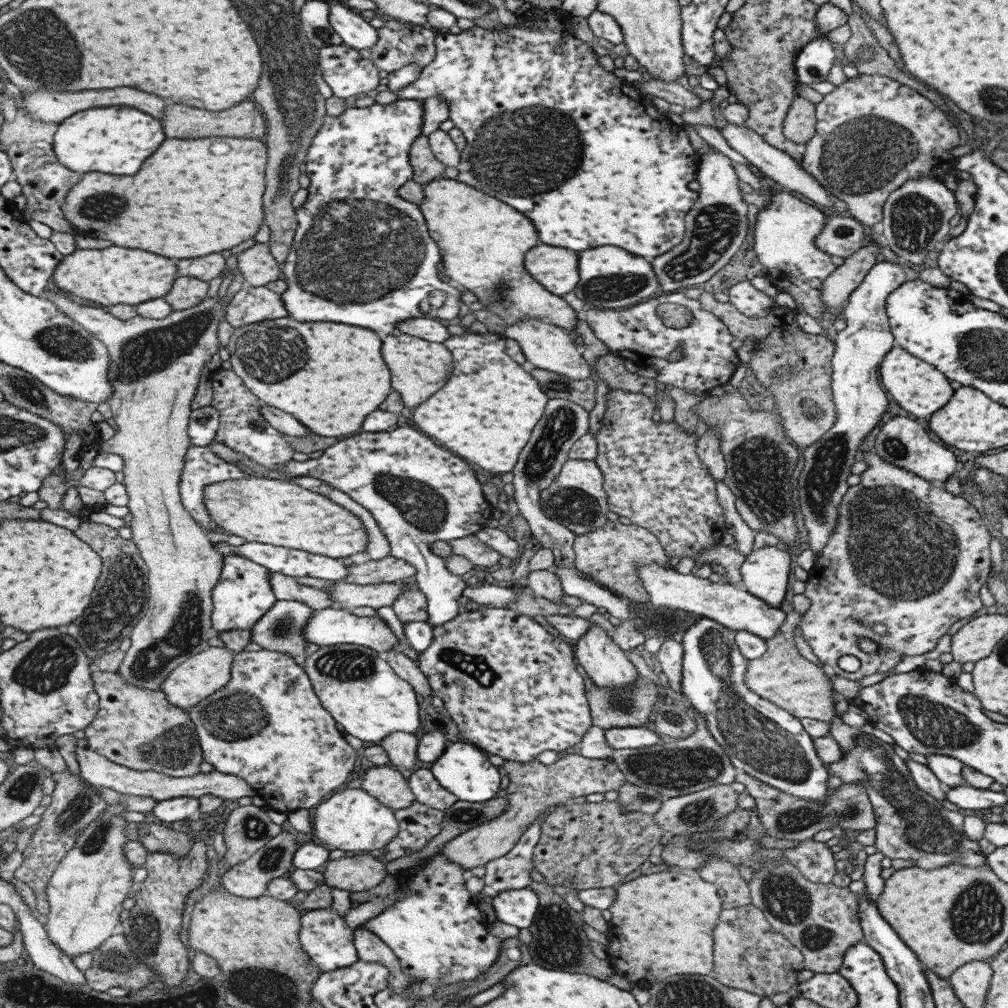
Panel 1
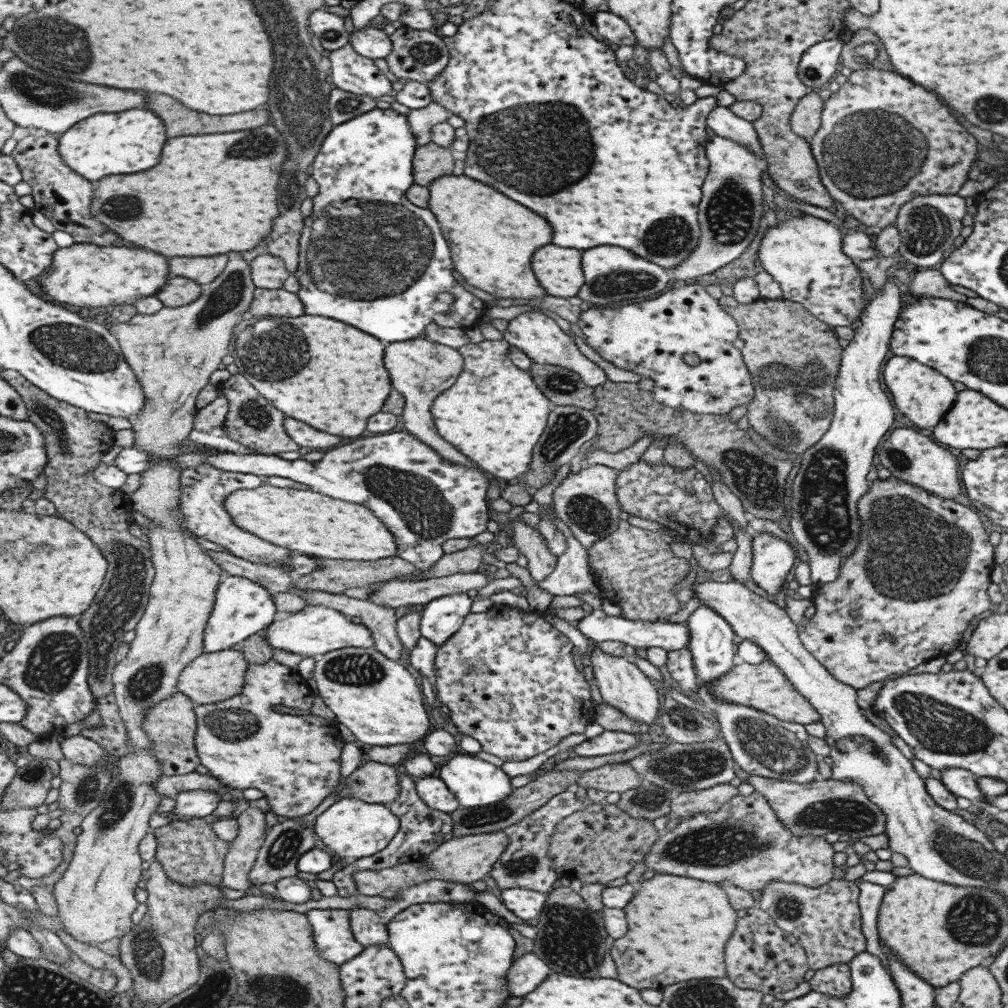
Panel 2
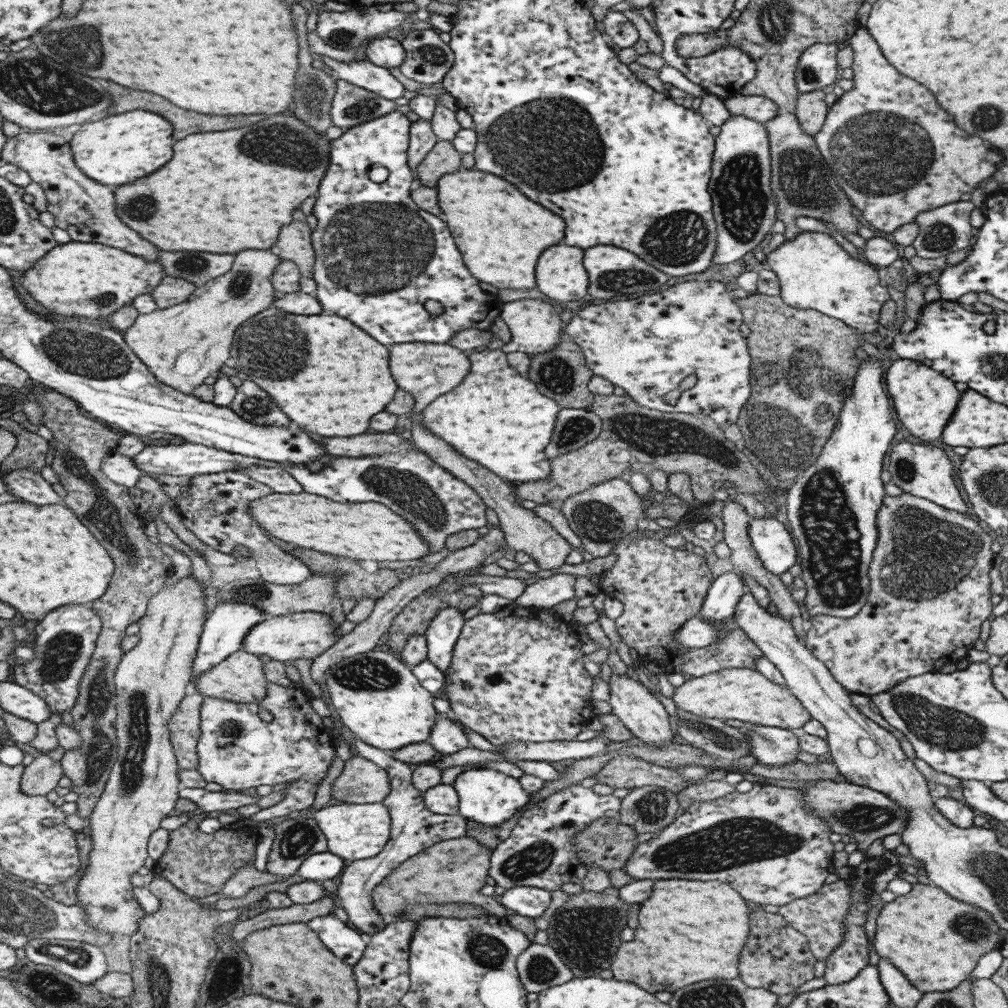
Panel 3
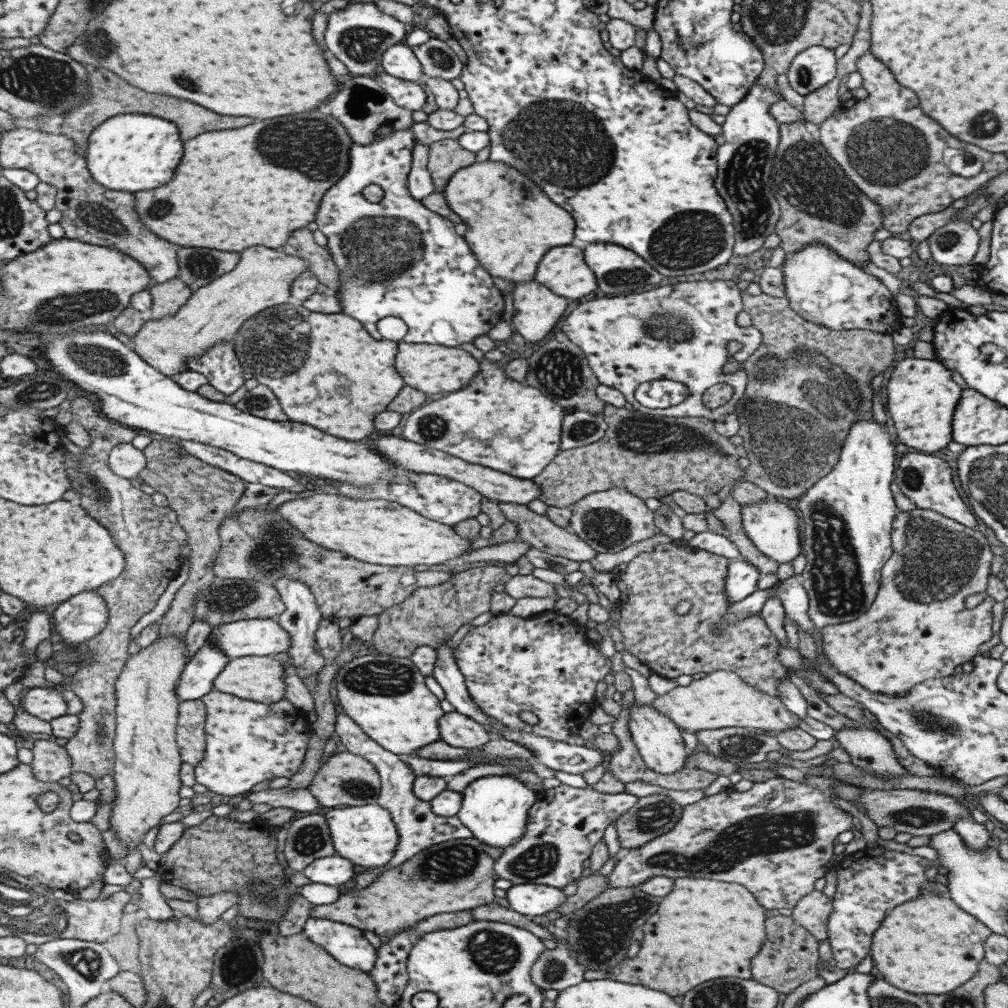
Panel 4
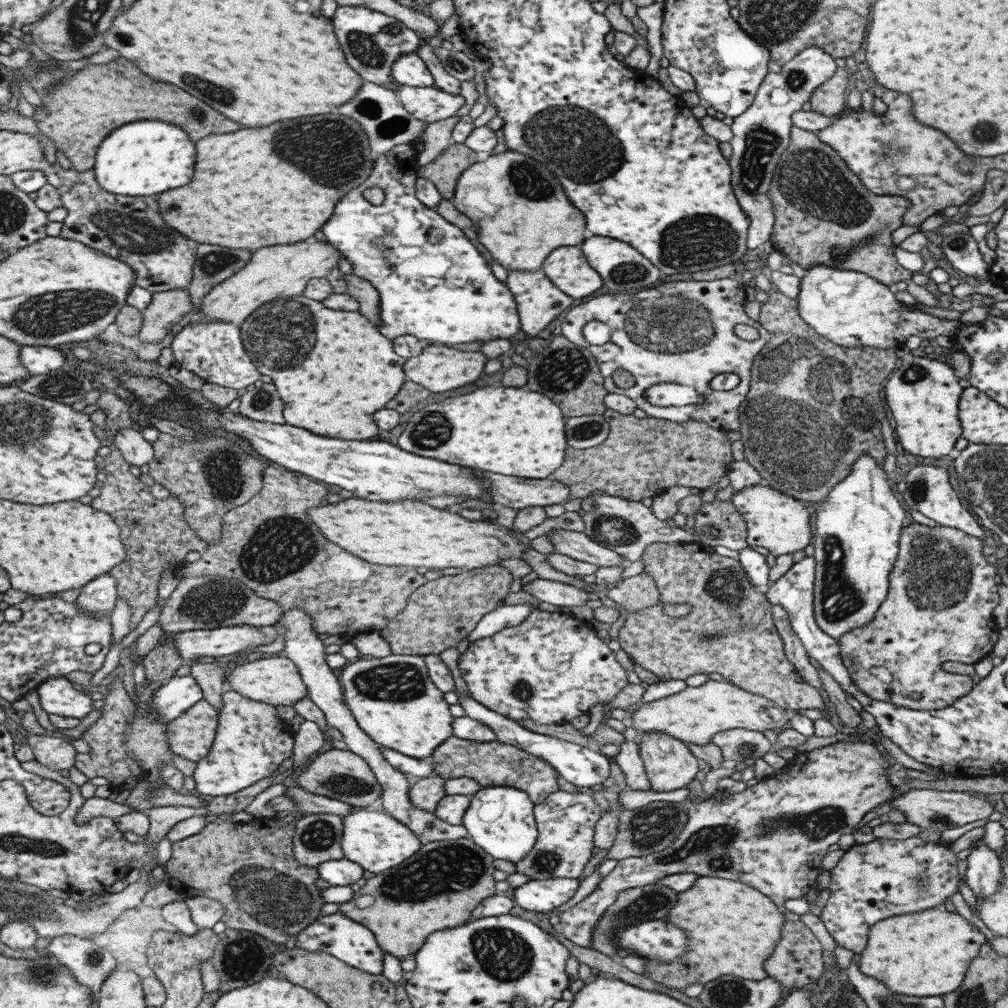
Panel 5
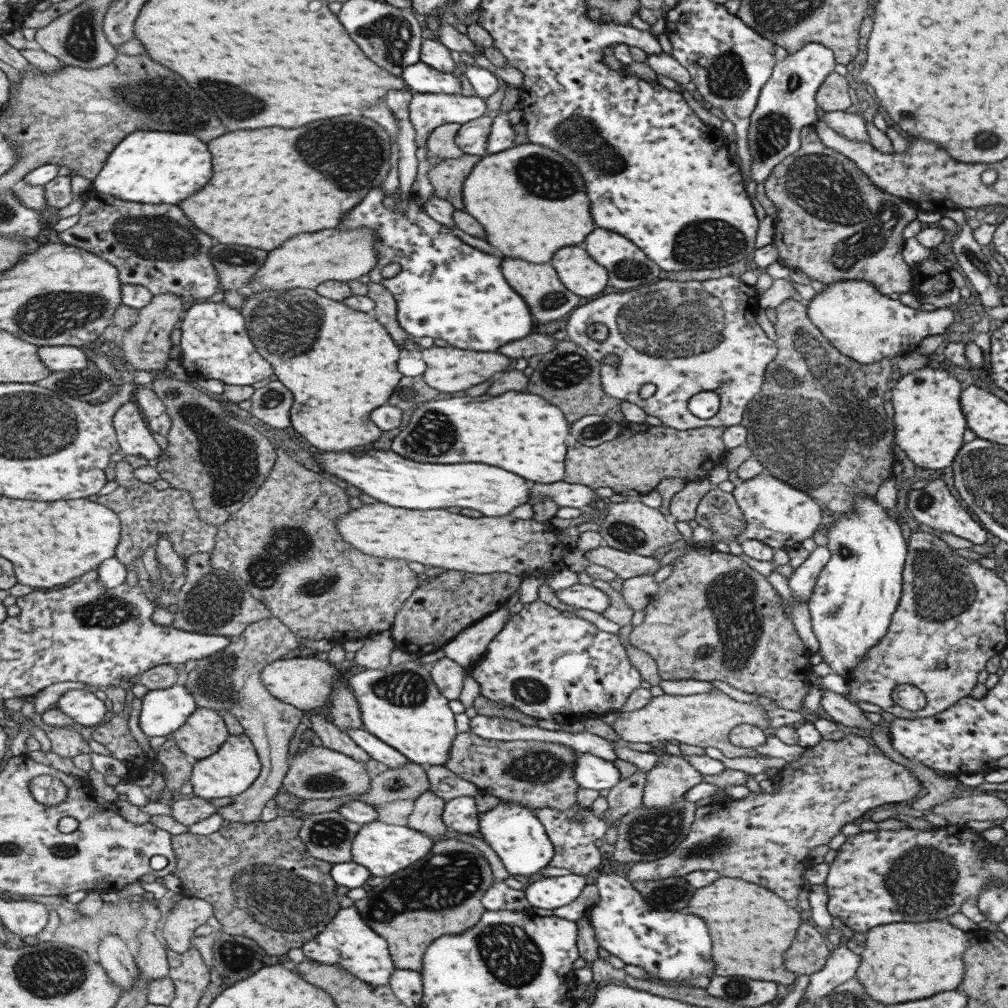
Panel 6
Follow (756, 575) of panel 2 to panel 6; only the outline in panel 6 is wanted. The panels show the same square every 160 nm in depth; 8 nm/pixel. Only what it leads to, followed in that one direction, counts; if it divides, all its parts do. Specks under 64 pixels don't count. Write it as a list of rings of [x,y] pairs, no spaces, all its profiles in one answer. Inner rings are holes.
[[[766,472],[735,485],[731,494],[746,522],[745,529],[734,539],[737,544],[745,539],[759,540],[769,548],[788,550],[798,547],[821,528],[821,510],[817,503],[805,492],[795,490]]]

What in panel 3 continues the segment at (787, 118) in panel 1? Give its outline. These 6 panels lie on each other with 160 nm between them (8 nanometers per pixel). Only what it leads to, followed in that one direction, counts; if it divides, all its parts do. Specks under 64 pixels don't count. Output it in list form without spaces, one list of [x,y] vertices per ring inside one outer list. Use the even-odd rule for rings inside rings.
[[[815,90],[808,93],[800,93],[796,100],[794,110],[795,118],[802,131],[813,136],[824,123],[828,106],[824,102],[826,90]]]

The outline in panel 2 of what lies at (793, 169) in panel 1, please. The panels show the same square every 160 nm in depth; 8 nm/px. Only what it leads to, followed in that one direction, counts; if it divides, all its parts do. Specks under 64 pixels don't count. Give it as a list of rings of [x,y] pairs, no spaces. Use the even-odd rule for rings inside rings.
[[[716,105],[706,116],[706,126],[717,136],[742,144],[756,156],[763,157],[752,123],[735,116],[728,107]]]

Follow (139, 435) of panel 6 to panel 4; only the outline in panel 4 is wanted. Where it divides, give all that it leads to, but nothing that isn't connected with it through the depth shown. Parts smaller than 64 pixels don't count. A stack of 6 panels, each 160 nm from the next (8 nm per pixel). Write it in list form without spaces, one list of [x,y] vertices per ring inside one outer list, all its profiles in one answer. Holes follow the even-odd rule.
[[[122,442],[110,448],[106,461],[113,474],[127,480],[137,479],[146,465],[145,455],[142,451],[135,449],[130,442]]]

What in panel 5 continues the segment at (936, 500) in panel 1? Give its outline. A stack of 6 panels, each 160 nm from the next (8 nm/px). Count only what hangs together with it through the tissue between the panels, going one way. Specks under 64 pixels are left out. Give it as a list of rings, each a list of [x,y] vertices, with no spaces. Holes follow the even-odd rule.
[[[913,521],[909,526],[905,526],[899,532],[898,553],[892,569],[889,571],[886,582],[888,582],[887,594],[883,602],[877,607],[873,618],[862,627],[852,628],[838,638],[838,647],[841,662],[848,672],[849,678],[859,690],[862,690],[869,698],[881,702],[890,702],[895,706],[909,707],[911,710],[935,710],[941,707],[949,706],[956,698],[964,695],[972,686],[968,675],[949,673],[941,668],[942,662],[962,662],[963,664],[974,664],[981,658],[987,656],[991,651],[993,644],[997,640],[998,627],[992,616],[993,609],[998,606],[1000,595],[998,594],[998,585],[995,584],[996,569],[994,565],[989,565],[985,557],[981,555],[981,539],[971,538],[959,530],[947,528],[947,526],[937,525],[935,528],[923,526]],[[916,692],[920,694],[917,700],[911,700],[909,694]]]

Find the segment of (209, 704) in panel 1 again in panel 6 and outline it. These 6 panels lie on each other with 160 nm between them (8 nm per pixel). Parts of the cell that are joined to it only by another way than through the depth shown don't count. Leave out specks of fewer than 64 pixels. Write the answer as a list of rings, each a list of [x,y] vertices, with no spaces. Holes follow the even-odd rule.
[[[229,735],[217,752],[193,764],[189,783],[193,794],[201,799],[231,798],[245,792],[246,788],[257,779],[260,763],[247,735]]]

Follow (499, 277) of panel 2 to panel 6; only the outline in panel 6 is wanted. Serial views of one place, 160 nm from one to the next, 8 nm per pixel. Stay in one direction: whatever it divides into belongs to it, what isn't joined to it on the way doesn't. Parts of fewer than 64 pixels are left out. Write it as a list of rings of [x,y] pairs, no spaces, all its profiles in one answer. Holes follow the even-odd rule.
[[[538,144],[514,145],[495,154],[487,154],[473,165],[462,182],[462,203],[485,231],[484,240],[501,256],[521,259],[532,264],[550,261],[553,252],[563,246],[581,246],[585,236],[593,230],[589,218],[589,200],[581,190],[581,178],[575,168],[560,154]]]

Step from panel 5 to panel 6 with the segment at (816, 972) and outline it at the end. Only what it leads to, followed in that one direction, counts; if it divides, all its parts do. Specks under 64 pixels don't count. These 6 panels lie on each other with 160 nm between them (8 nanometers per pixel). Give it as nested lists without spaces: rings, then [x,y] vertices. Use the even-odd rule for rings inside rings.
[[[801,923],[789,943],[789,948],[784,952],[784,969],[797,976],[811,975],[821,970],[831,953],[824,933]]]

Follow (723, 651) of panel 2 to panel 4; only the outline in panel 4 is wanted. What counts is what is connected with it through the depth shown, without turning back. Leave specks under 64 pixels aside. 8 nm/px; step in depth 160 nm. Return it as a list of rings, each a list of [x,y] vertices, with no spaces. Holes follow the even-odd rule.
[[[730,560],[724,580],[724,595],[728,602],[739,602],[755,591],[759,576],[758,570],[744,560]]]

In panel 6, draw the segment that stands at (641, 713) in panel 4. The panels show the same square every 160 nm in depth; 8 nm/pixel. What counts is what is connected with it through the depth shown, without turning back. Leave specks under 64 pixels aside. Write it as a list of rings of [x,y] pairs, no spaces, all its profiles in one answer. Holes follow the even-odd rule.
[[[661,754],[659,762],[646,773],[641,807],[665,808],[681,801],[683,794],[702,782],[702,775],[684,759],[685,756]]]

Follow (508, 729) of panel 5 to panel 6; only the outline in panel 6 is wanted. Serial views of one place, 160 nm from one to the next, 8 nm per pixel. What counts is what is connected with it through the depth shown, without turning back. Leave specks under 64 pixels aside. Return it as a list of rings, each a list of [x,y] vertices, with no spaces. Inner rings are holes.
[[[575,751],[575,764],[573,764],[573,781],[581,788],[589,790],[605,790],[615,786],[623,777],[618,772],[618,767],[612,762],[607,762]]]

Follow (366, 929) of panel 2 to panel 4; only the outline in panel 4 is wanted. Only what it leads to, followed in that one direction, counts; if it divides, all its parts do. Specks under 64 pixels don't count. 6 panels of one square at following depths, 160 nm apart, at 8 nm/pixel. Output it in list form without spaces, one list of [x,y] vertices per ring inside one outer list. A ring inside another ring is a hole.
[[[337,713],[336,721],[334,722],[334,732],[339,736],[341,742],[340,749],[356,754],[356,756],[363,758],[375,768],[380,780],[380,792],[375,803],[390,814],[398,834],[398,841],[389,864],[385,864],[381,869],[367,868],[363,872],[359,872],[347,885],[348,890],[359,890],[369,886],[371,882],[375,881],[375,878],[379,877],[380,870],[385,871],[386,869],[399,866],[399,864],[409,860],[411,856],[417,854],[420,850],[429,848],[429,846],[445,842],[446,840],[472,836],[470,830],[461,824],[456,815],[450,817],[437,816],[430,810],[430,805],[427,802],[417,800],[412,792],[412,782],[416,777],[411,772],[411,768],[405,766],[400,755],[381,749],[345,713]]]

